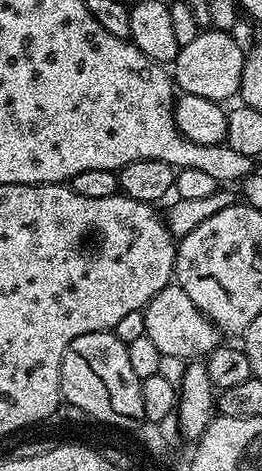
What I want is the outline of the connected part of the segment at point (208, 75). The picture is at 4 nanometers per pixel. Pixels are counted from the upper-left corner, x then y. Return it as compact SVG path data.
M214 27L201 31L193 43L180 48L173 62L173 81L180 94L201 95L201 99L227 103L239 92L245 49L231 38L230 32Z

